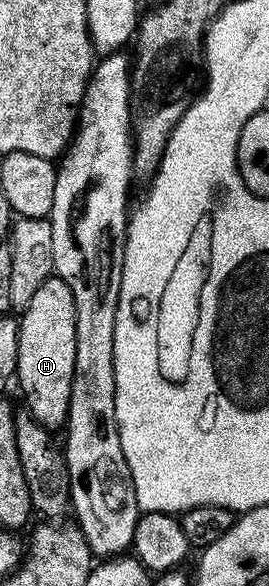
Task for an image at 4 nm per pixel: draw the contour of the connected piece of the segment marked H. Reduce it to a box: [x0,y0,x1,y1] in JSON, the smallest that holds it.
[16,275,76,431]

